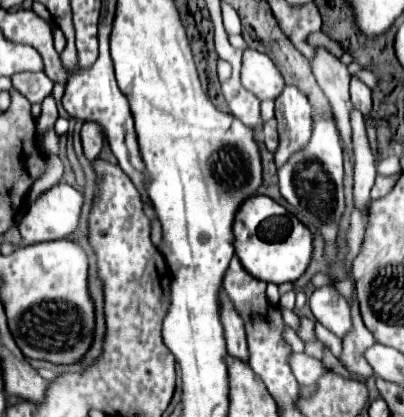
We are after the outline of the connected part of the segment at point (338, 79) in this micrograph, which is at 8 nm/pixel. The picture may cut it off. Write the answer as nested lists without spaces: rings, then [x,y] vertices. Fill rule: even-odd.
[[[324,48],[316,52],[316,60],[312,62],[312,72],[316,76],[318,86],[322,88],[324,96],[330,102],[340,140],[344,144],[344,152],[348,154],[350,162],[354,164],[354,144],[352,144],[352,126],[350,126],[350,112],[352,112],[352,100],[350,100],[350,74],[344,64],[338,62],[336,56],[328,54]]]

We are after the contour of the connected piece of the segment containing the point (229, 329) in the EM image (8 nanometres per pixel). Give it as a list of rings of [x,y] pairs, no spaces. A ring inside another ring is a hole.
[[[224,294],[224,316],[222,316],[222,324],[224,324],[224,336],[226,336],[226,346],[228,346],[228,354],[236,360],[248,362],[248,342],[246,342],[246,334],[244,334],[244,324],[240,322],[240,316],[236,316],[236,312],[232,312],[232,304],[228,304],[228,296]]]

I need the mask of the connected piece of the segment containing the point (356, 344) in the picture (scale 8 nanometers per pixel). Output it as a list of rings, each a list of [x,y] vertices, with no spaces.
[[[352,294],[350,304],[350,314],[352,314],[352,330],[342,338],[342,354],[340,354],[340,362],[346,366],[346,370],[350,374],[358,374],[358,376],[372,376],[372,368],[370,364],[364,360],[364,348],[370,348],[376,340],[374,336],[368,332],[368,328],[364,326],[362,318],[360,318],[360,310],[358,310],[358,300]]]

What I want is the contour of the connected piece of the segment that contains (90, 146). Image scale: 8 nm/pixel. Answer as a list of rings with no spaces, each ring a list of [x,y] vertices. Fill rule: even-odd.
[[[84,122],[84,126],[82,126],[82,146],[84,146],[84,154],[86,154],[88,160],[96,160],[96,156],[100,154],[102,146],[104,146],[104,138],[106,138],[106,132],[100,124]]]

